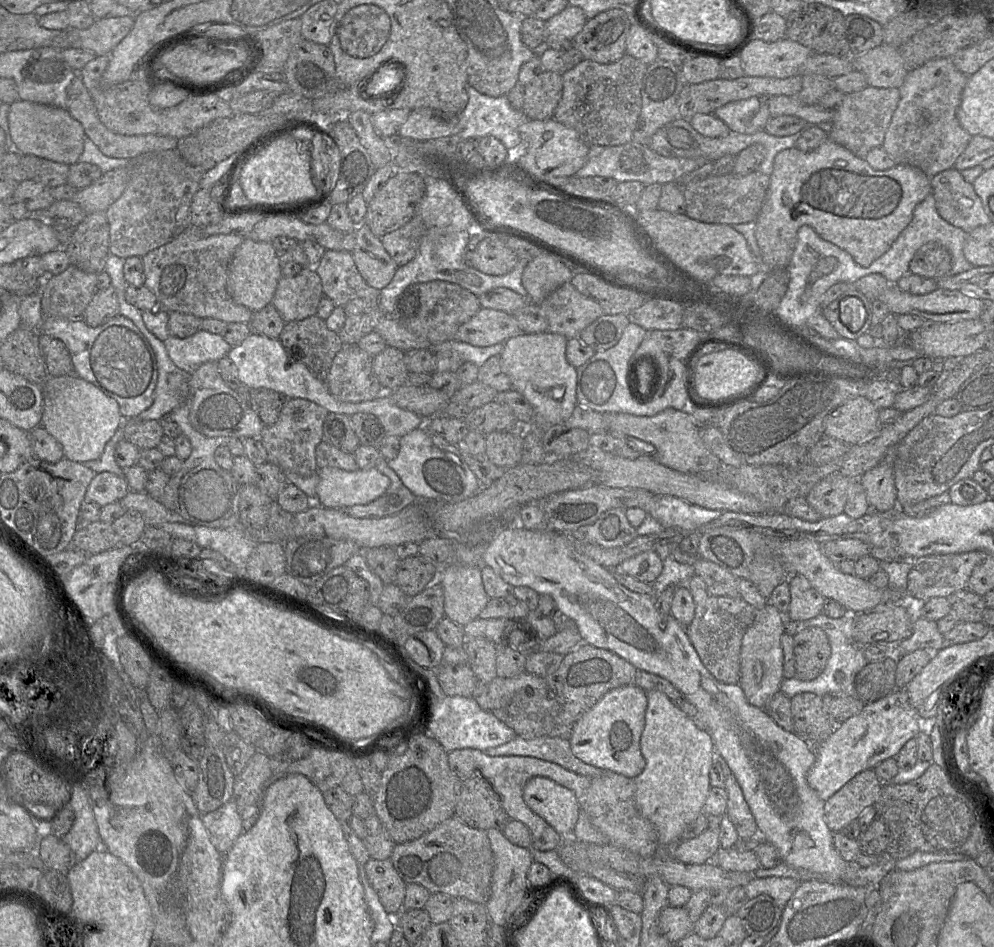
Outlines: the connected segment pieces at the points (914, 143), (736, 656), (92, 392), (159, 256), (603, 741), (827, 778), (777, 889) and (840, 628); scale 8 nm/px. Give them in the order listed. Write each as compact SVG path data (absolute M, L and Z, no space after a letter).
M950 57L935 58L909 69L899 87L900 100L881 145L896 164L917 167L929 177L954 167L972 138L957 119L967 80L968 76L956 68Z
M695 574L686 585L695 603L694 618L685 628L691 644L704 667L715 679L725 684L738 684L742 638L759 609L741 597L710 596L703 579Z
M75 374L48 376L41 388L43 409L40 425L61 444L64 458L80 463L99 458L123 423L117 401Z
M189 226L187 229L185 229L181 234L179 234L176 238L174 238L169 243L162 245L161 247L150 251L148 254L142 257L143 264L144 264L144 272L145 272L145 286L148 287L157 297L158 302L160 304L161 309L167 311L167 312L181 312L185 314L191 314L196 317L199 317L200 319L204 319L206 317L218 319L221 321L224 321L226 323L250 323L253 312L249 310L247 307L237 304L230 294L227 291L227 280L228 280L228 270L231 263L231 260L233 258L233 255L237 248L240 246L242 241L245 237L237 234L219 234L219 235L204 235L202 232L202 229L205 227L194 227Z
M636 684L609 690L575 723L569 738L573 755L591 766L634 779L646 766L640 750L646 708L647 692Z
M898 688L884 698L865 704L858 714L846 721L837 723L830 735L814 747L815 762L807 773L807 782L818 796L826 801L860 772L874 769L884 760L895 757L905 743L916 737L922 729L923 720L910 704L906 690Z
M764 877L753 878L745 886L744 890L748 900L760 894L769 895L780 908L781 913L787 902L798 888L800 881L791 877Z
M820 613L814 618L796 622L798 623L798 631L810 626L821 628L828 637L831 654L825 669L817 678L811 681L802 681L796 677L783 679L780 684L780 691L790 699L796 694L803 692L810 692L820 697L825 694L856 697L854 686L855 677L869 662L865 658L863 646L858 644L853 637L854 615L848 614L842 618L834 619Z

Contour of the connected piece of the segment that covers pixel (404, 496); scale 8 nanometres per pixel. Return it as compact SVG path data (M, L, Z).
M381 456L375 468L390 479L390 485L386 492L373 502L346 508L345 512L354 518L373 519L388 517L398 514L407 506L418 501L402 483L396 472L389 467L387 459Z

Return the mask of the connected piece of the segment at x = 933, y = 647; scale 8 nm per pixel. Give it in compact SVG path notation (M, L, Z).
M916 616L913 622L913 632L910 637L902 640L894 647L894 654L903 655L918 649L936 652L944 647L944 637L937 623L921 616Z

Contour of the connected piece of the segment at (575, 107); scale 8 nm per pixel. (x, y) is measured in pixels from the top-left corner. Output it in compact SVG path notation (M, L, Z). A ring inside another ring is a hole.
M629 54L607 64L584 59L562 74L562 97L552 118L573 128L588 146L618 146L631 142L641 112L646 69L645 63Z

